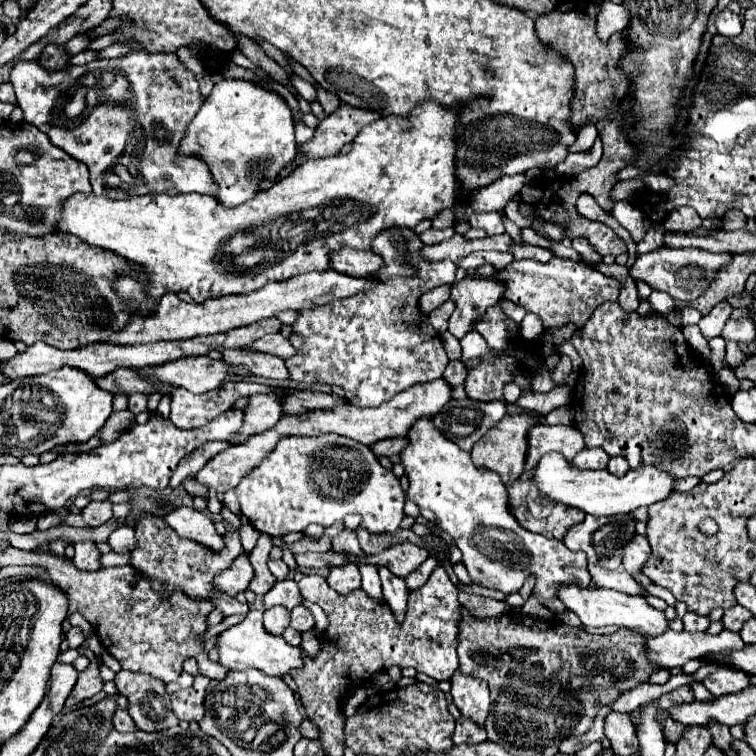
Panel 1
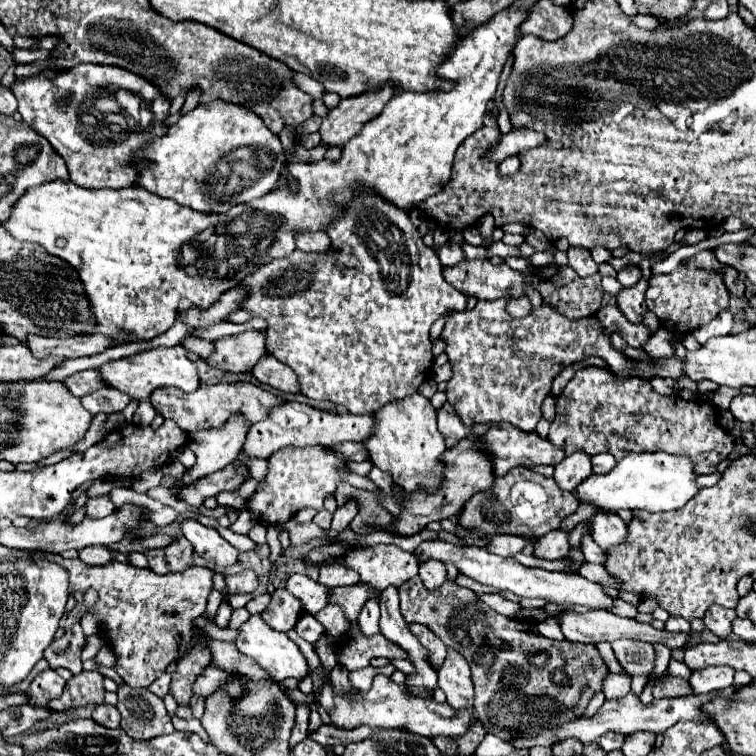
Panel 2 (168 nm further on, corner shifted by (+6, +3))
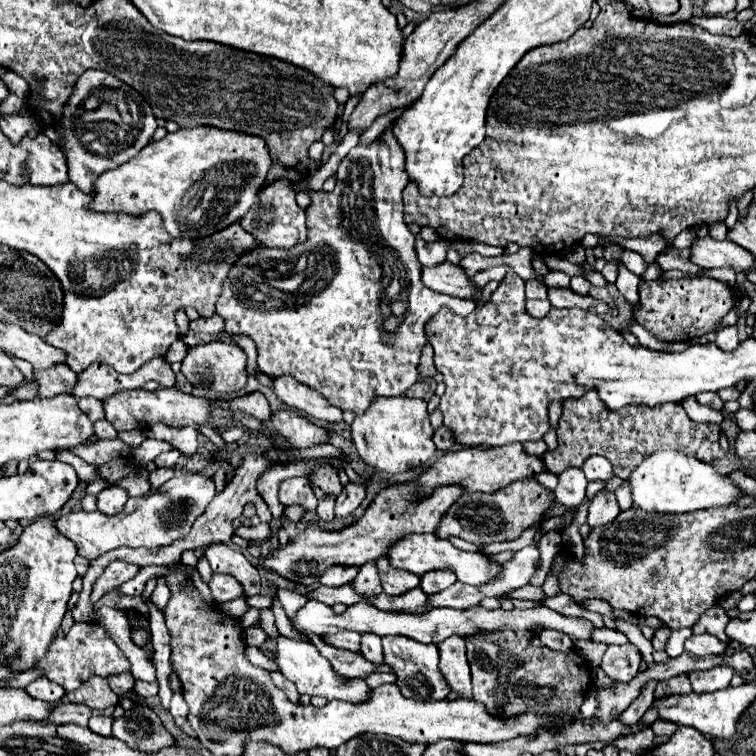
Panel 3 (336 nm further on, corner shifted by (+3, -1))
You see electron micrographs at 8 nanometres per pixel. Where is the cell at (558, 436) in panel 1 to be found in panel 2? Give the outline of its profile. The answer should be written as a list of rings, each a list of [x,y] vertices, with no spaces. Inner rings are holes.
[[[506,422],[490,426],[486,444],[490,444],[490,452],[494,452],[494,472],[498,472],[498,476],[508,474],[516,466],[556,466],[566,456],[564,450],[550,444],[548,438],[540,438],[536,432],[522,432]]]

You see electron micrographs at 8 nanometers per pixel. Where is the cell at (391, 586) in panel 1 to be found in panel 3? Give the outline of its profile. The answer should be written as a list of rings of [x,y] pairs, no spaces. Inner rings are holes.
[[[383,636],[383,654],[385,654],[385,664],[389,664],[397,676],[397,686],[405,698],[417,700],[421,694],[427,694],[423,698],[431,700],[443,700],[451,692],[447,680],[443,678],[439,670],[439,650],[435,644],[421,644],[417,640],[409,640],[405,636]]]

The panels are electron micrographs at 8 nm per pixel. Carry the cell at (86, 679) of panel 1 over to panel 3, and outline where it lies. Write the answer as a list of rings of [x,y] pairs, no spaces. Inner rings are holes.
[[[93,676],[89,684],[83,684],[81,688],[67,692],[58,703],[75,702],[75,704],[85,704],[93,710],[105,710],[111,706],[119,704],[119,696],[109,688],[109,682],[105,678]]]

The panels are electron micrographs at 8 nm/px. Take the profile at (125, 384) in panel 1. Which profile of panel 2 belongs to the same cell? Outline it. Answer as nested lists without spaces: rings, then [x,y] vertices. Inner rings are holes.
[[[82,370],[72,374],[70,378],[64,380],[64,384],[70,388],[70,392],[74,392],[74,396],[86,396],[94,390],[106,388],[108,384],[102,380],[100,370]]]

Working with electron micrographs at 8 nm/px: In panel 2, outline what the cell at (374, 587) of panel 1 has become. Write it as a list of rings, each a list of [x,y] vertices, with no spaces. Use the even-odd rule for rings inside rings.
[[[372,590],[368,594],[368,602],[362,608],[362,614],[358,616],[358,624],[362,628],[364,634],[372,636],[376,632],[380,632],[378,628],[378,620],[380,620],[380,606],[378,606],[378,594]]]

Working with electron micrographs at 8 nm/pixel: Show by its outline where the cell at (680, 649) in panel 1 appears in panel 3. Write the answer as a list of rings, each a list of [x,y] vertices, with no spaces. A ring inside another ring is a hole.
[[[633,644],[609,646],[601,660],[601,670],[611,680],[625,682],[625,680],[631,680],[639,672],[639,662],[641,662],[641,654]]]

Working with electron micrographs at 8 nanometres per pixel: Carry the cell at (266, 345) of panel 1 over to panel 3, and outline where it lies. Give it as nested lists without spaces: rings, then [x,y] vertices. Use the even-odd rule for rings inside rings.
[[[207,342],[191,346],[181,362],[181,372],[185,374],[187,382],[193,386],[205,386],[221,394],[237,392],[247,382],[247,370],[245,370],[245,352],[239,346],[225,344],[225,342]]]

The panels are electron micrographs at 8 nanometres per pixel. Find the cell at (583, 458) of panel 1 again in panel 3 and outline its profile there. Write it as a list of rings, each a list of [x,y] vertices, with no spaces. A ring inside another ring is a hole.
[[[569,468],[559,474],[559,484],[553,492],[555,492],[555,498],[559,500],[559,504],[563,504],[567,508],[575,508],[583,502],[585,488],[587,488],[587,480],[585,480],[581,468]]]

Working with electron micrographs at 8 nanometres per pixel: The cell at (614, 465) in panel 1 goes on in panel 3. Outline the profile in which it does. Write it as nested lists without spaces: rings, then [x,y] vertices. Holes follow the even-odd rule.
[[[599,454],[589,456],[581,464],[581,470],[587,480],[605,480],[607,482],[613,476],[613,468],[611,468],[609,460],[605,460],[605,456],[599,456]]]

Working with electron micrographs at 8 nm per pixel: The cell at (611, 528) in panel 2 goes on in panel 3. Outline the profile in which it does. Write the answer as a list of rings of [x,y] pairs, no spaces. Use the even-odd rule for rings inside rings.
[[[599,490],[589,504],[589,516],[587,516],[587,524],[589,526],[603,526],[613,522],[619,516],[621,508],[615,500],[613,492],[607,490]]]

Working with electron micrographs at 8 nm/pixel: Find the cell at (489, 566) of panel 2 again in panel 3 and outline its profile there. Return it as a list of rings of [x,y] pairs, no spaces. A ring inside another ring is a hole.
[[[435,534],[403,536],[395,544],[391,544],[391,548],[387,550],[385,556],[387,556],[387,560],[389,560],[389,564],[393,568],[407,570],[407,572],[413,572],[413,574],[419,574],[419,576],[423,576],[425,572],[431,572],[431,570],[445,570],[445,568],[449,568],[465,584],[485,584],[485,580],[489,580],[489,576],[493,576],[493,572],[497,572],[497,568],[499,568],[499,564],[491,562],[485,554],[457,550],[449,540],[441,540]]]

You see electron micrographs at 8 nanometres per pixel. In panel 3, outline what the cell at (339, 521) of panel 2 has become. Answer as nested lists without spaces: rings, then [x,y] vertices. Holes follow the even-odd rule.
[[[349,482],[347,486],[343,486],[343,492],[337,496],[337,504],[335,504],[335,516],[347,516],[351,514],[365,498],[365,486],[363,484],[355,484]]]

